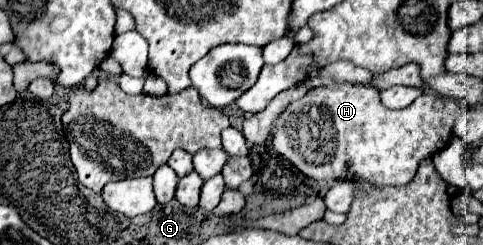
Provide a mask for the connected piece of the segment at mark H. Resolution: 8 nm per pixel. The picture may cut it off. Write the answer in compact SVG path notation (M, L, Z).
M343 82L333 88L313 88L301 100L289 104L273 126L273 146L305 176L317 182L337 184L341 180L363 180L373 186L401 186L413 180L421 160L433 158L437 152L445 150L453 138L463 140L465 133L454 129L455 112L457 102L435 92L421 94L403 110L389 110L383 106L377 88L369 84Z

